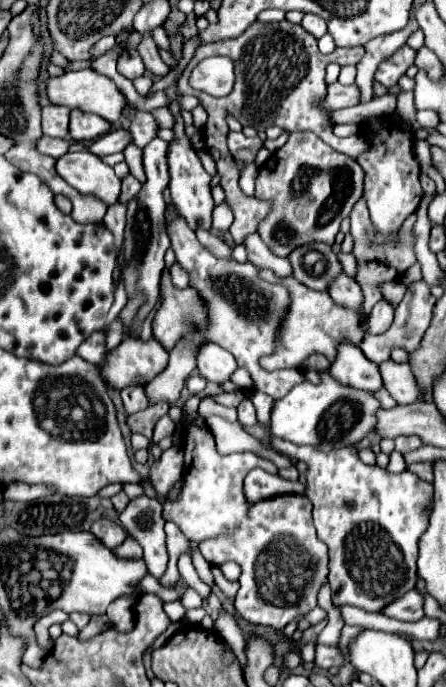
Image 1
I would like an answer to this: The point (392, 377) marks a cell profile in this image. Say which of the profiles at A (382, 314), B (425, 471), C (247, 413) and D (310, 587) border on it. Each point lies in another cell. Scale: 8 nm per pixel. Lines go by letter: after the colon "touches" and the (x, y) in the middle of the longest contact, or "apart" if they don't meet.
A: apart
B: apart
C: apart
D: apart

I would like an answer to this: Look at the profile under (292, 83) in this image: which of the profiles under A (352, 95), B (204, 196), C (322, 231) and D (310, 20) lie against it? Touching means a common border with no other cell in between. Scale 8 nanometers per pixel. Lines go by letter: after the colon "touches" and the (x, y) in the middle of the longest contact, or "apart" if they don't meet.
A: touches (321, 99)
B: touches (179, 88)
C: touches (324, 142)
D: touches (308, 31)

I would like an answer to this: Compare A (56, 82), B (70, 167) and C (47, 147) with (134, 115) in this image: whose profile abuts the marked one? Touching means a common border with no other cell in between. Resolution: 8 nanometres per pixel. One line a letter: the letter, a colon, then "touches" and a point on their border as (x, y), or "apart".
A: touches (122, 110)
B: apart
C: apart

